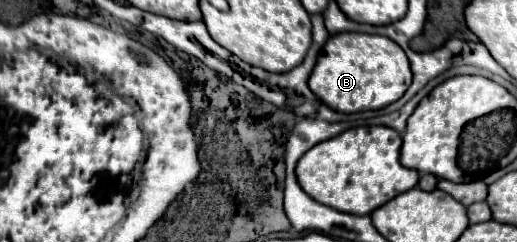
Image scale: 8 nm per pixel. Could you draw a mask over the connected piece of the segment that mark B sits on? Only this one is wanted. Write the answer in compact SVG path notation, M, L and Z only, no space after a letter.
M344 32L330 36L324 44L308 86L328 108L352 114L362 110L380 110L396 102L408 90L410 82L410 62L396 42L376 34Z

